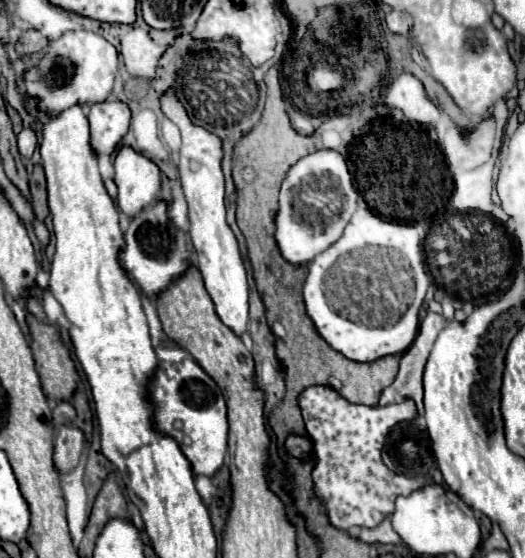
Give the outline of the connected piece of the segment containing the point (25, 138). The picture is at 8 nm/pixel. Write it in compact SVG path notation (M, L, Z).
M27 129L27 131L21 131L17 135L17 147L19 147L19 153L23 159L31 159L33 155L33 149L35 149L35 133L33 129Z

